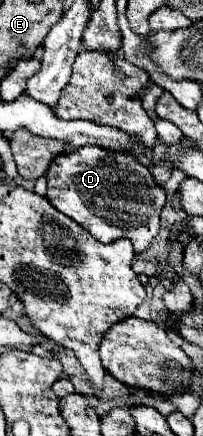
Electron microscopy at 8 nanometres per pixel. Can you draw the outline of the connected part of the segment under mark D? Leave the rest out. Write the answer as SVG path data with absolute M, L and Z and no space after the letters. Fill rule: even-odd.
M84 145L74 149L72 153L64 153L56 157L48 169L48 201L52 207L56 207L60 213L68 215L76 223L80 223L94 239L100 243L112 243L114 239L126 237L130 239L136 253L142 253L148 249L148 245L154 241L160 229L160 211L166 201L164 189L154 183L152 173L148 167L138 165L130 155L112 155L102 147L96 145Z

